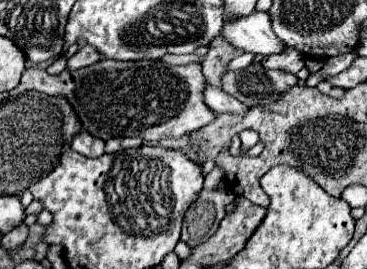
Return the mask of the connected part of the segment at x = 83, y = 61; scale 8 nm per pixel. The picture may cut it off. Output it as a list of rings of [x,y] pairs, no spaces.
[[[83,45],[83,47],[79,47],[79,51],[77,51],[73,57],[67,59],[67,69],[69,69],[69,71],[77,71],[77,69],[81,69],[81,67],[89,67],[89,65],[97,63],[99,59],[101,59],[99,51],[95,51],[93,47]]]

